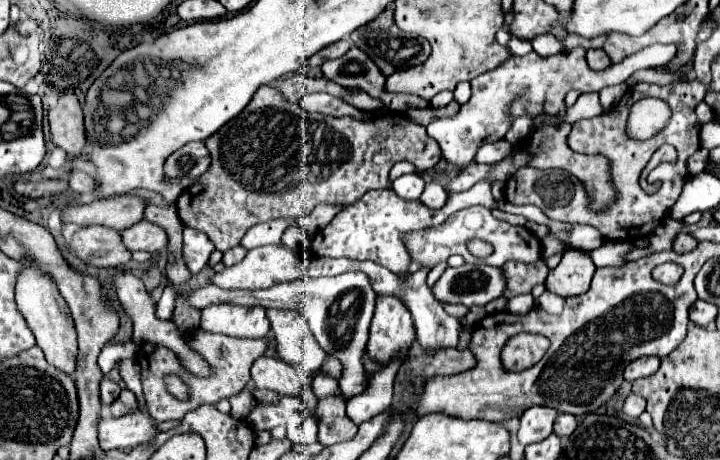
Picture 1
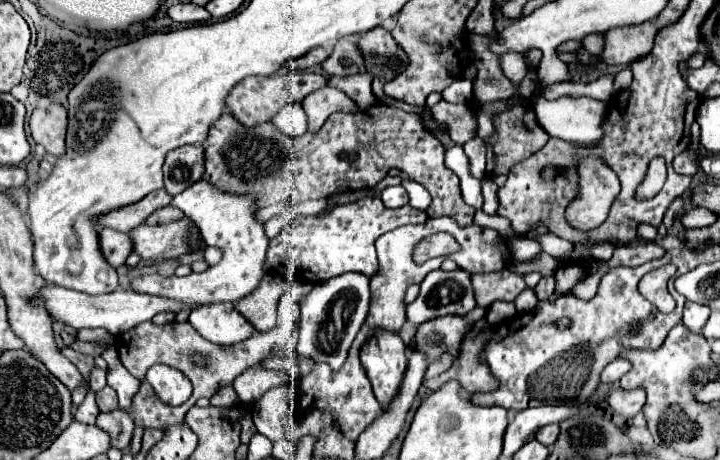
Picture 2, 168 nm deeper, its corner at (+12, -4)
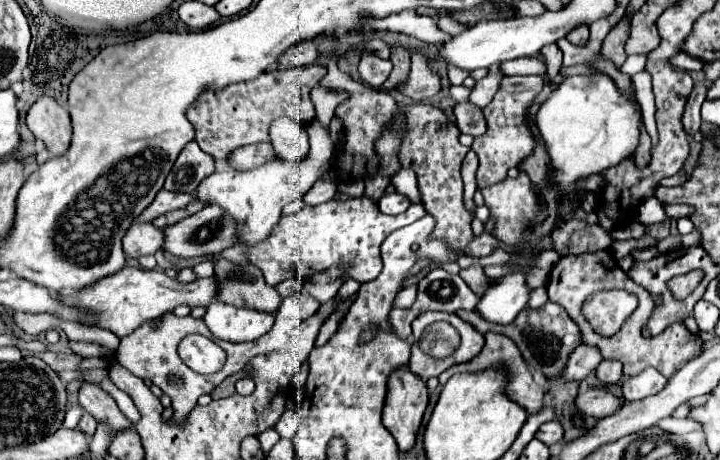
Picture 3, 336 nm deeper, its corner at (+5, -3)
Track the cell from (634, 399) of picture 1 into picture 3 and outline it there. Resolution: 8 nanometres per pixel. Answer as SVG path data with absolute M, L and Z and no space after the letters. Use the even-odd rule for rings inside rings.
M645 369L637 377L623 381L623 399L635 401L649 395L657 395L667 385L667 379L657 369Z

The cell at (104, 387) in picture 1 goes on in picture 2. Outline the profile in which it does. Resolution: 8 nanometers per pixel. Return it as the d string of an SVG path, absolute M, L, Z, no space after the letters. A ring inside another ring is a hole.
M90 390L86 394L86 400L74 412L74 420L82 422L82 424L94 424L96 416L98 416L98 406L96 406L96 400L94 400L94 392Z

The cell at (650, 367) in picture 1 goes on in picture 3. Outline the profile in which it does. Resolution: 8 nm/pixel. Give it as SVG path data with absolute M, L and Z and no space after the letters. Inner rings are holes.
M601 361L597 367L597 379L605 385L613 385L619 383L619 379L623 377L623 365L615 363L615 361Z

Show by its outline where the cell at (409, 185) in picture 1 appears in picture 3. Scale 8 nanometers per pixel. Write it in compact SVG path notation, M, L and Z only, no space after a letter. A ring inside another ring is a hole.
M397 191L385 193L385 195L379 199L379 209L381 209L381 213L385 213L385 215L399 215L399 213L403 213L409 205L411 205L411 201L407 199L407 195L397 193Z

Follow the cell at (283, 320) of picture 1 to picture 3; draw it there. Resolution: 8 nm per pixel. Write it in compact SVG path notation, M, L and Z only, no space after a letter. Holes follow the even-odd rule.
M215 257L215 277L219 279L219 301L247 307L263 313L275 313L281 305L281 295L267 285L263 273L255 265L235 265Z

